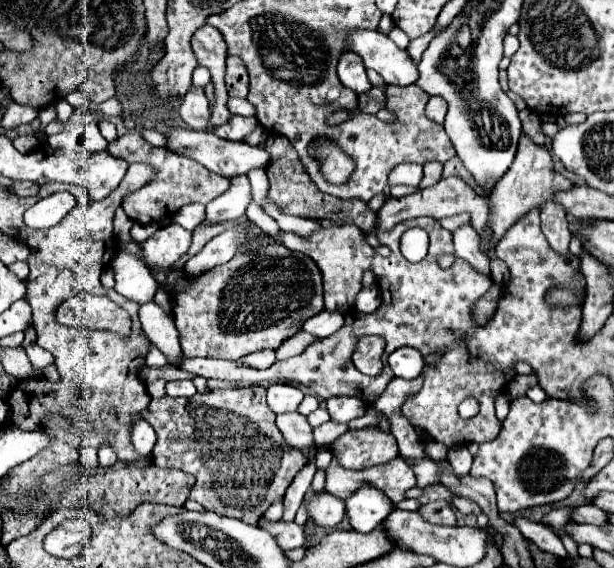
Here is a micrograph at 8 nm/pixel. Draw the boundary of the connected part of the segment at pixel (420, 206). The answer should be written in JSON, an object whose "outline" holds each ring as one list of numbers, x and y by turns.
{"outline":[[450,177,450,179,442,179,440,183,428,187,428,189,420,189,418,193,412,193,412,195,406,195,402,199,394,199,390,197,382,209,376,213,376,225,370,233,382,233,382,231,390,231,394,225,398,223,404,223,408,219,414,219,414,217,422,217,422,215,428,215,428,217,434,217,434,219,444,219,448,215,458,215,458,213,470,213,472,217,472,227,478,231,478,235,482,237,484,235,484,229,486,229,486,221,488,221,488,205,486,201,470,187,466,187,466,183,462,183,462,179,458,177]]}

